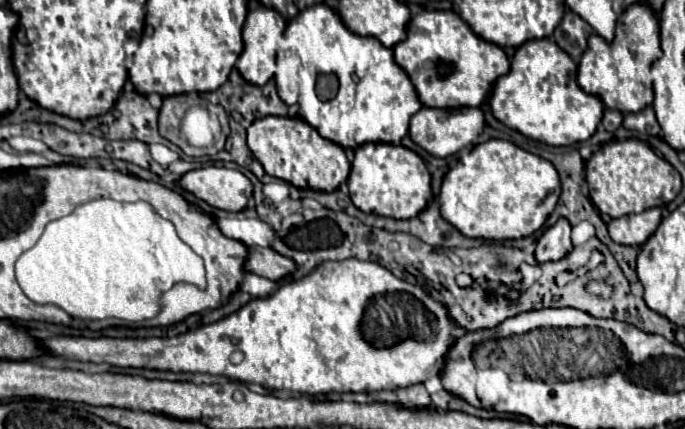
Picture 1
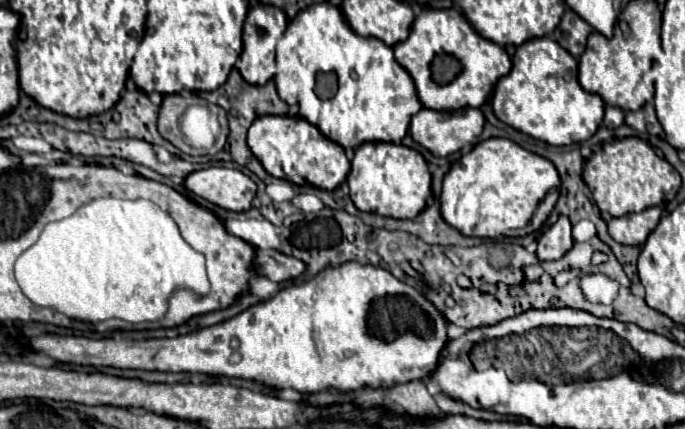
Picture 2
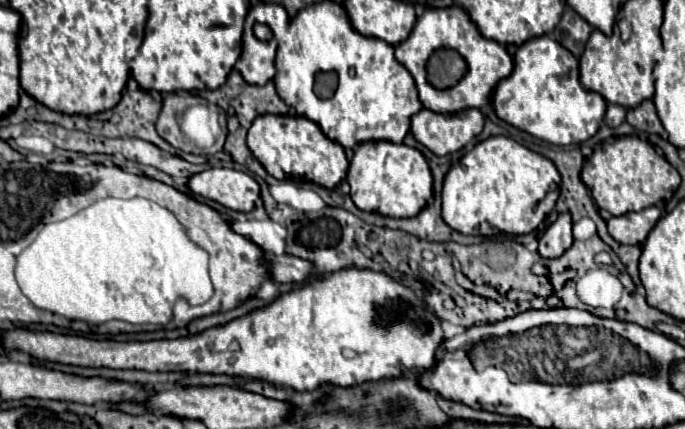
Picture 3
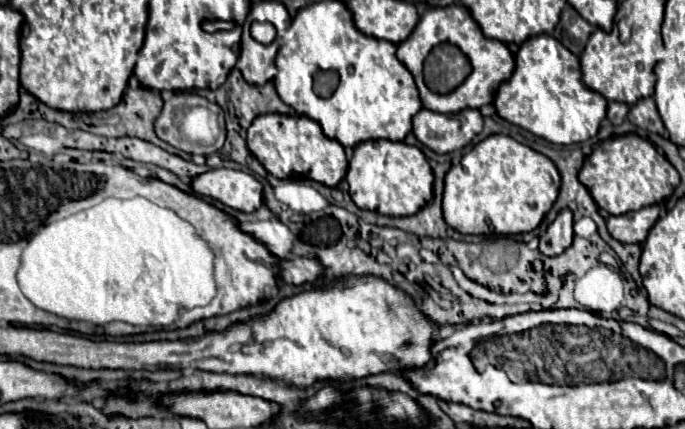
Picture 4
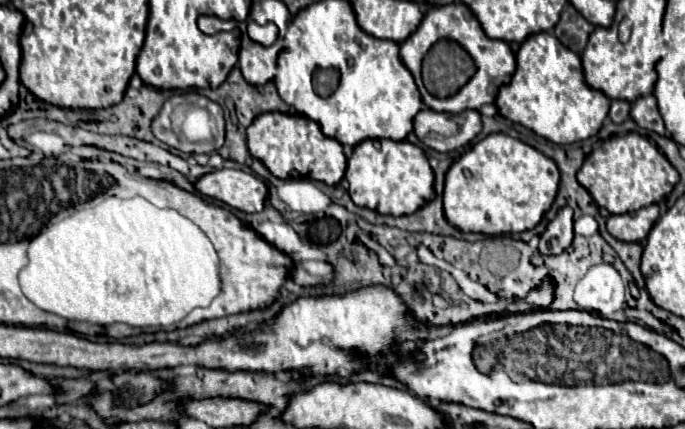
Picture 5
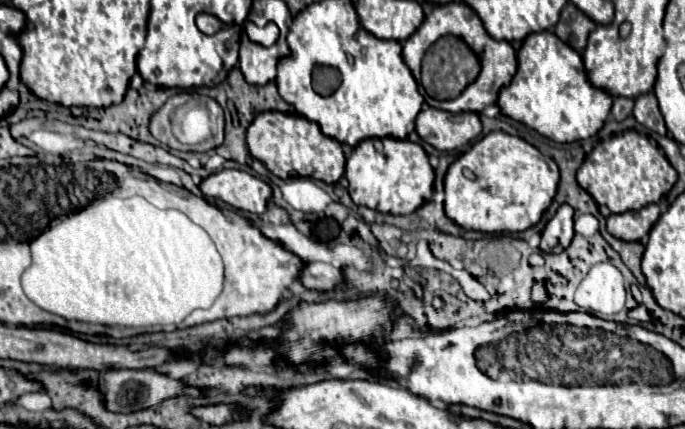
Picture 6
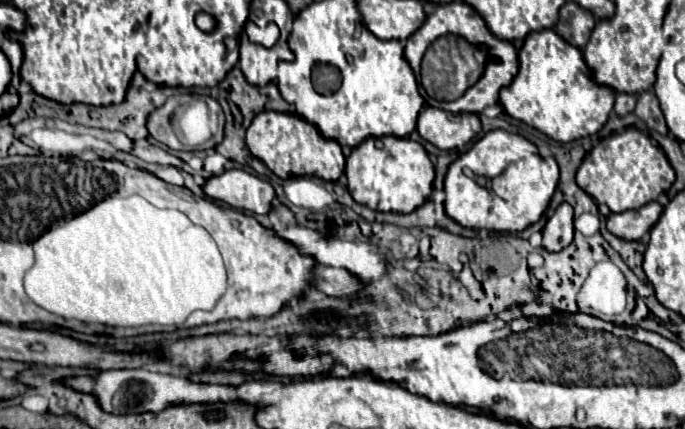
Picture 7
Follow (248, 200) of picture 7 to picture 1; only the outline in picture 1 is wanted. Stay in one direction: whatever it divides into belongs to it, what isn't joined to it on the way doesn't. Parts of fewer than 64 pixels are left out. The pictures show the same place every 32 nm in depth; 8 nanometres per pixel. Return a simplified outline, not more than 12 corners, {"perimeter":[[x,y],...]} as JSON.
{"perimeter":[[224,166],[190,170],[180,186],[228,212],[248,208],[252,182]]}

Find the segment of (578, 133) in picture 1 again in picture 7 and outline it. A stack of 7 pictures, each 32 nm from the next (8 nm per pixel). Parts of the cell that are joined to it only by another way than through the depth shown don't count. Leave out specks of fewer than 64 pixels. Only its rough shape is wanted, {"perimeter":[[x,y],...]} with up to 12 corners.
{"perimeter":[[554,30],[526,36],[506,114],[558,142],[596,134],[614,90]]}

